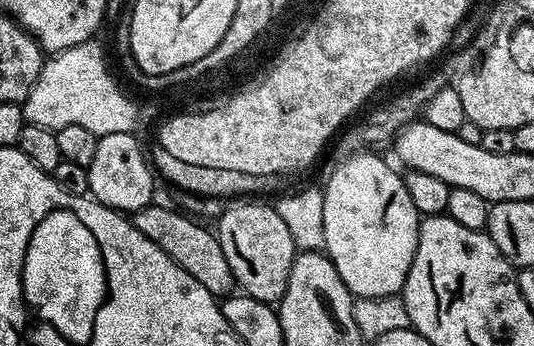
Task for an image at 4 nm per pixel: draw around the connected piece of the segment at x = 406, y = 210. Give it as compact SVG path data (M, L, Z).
M378 153L354 155L351 159L341 160L338 168L324 183L324 241L325 254L330 256L340 281L350 290L350 294L359 299L383 299L389 295L398 295L408 277L412 257L416 257L418 244L418 224L420 216L412 197L408 197L406 180L397 175Z

